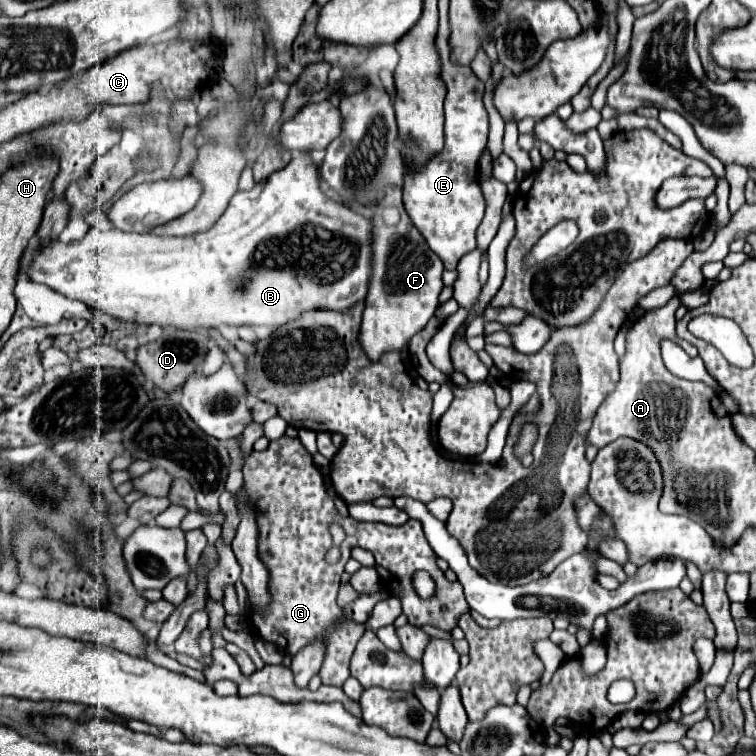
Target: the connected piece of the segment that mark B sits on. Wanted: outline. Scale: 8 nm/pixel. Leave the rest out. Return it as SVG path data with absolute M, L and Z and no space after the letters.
M303 155L303 157L295 157L289 163L287 169L277 171L275 175L271 175L271 179L265 179L263 183L255 183L255 187L251 191L239 191L237 195L233 195L225 213L205 233L183 237L183 239L167 239L167 237L157 237L157 235L151 235L151 233L139 235L139 233L123 233L119 229L99 231L97 227L93 227L93 229L89 229L85 239L79 241L79 243L65 245L61 241L55 241L55 243L41 247L41 249L35 249L33 259L31 259L29 267L25 269L25 275L31 281L45 283L51 289L63 293L65 297L83 301L91 309L107 313L107 315L121 319L121 321L135 321L135 323L145 323L145 325L153 325L153 323L155 325L171 325L171 327L177 327L177 329L195 329L195 327L211 329L211 327L217 327L221 323L225 323L225 325L275 325L275 327L279 327L279 325L283 325L291 319L297 319L303 311L311 311L311 309L345 311L347 307L365 299L367 287L369 287L369 281L371 281L371 267L373 267L373 221L369 217L355 213L353 209L349 209L343 203L335 203L335 201L327 199L325 193L319 189L317 169L313 167L309 155Z

